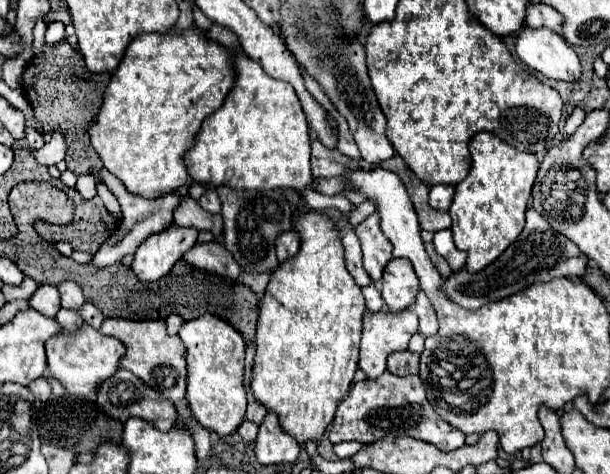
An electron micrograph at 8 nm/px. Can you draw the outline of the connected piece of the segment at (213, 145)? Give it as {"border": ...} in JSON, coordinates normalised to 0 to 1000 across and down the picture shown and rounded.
{"border":[[[397,114],[387,118],[387,143],[390,143],[390,165],[377,198],[370,203],[364,228],[341,245],[331,257],[331,274],[321,291],[321,304],[315,316],[305,321],[305,354],[308,367],[318,376],[318,388],[338,392],[338,397],[361,397],[374,392],[380,401],[456,401],[456,397],[482,397],[489,401],[502,430],[511,443],[528,443],[551,435],[561,447],[574,443],[574,422],[564,414],[531,414],[518,405],[508,384],[508,291],[505,291],[505,262],[492,224],[492,211],[482,194],[482,186],[466,173],[439,160],[430,139]]]}

